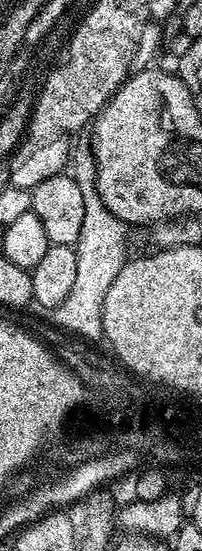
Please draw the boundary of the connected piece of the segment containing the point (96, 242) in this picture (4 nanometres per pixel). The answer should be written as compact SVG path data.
M85 137L80 140L78 146L72 149L69 163L69 175L75 184L82 191L83 195L83 223L79 238L74 244L76 250L76 274L74 285L67 294L66 301L61 302L57 308L52 311L54 325L62 331L68 332L70 335L76 336L78 339L85 339L85 342L95 342L91 340L101 340L104 337L102 330L103 301L107 296L111 283L115 282L115 277L119 274L119 270L125 265L129 253L127 253L127 232L128 225L124 224L121 219L117 218L102 202L102 198L97 190L97 167L95 166L93 147L90 139Z

